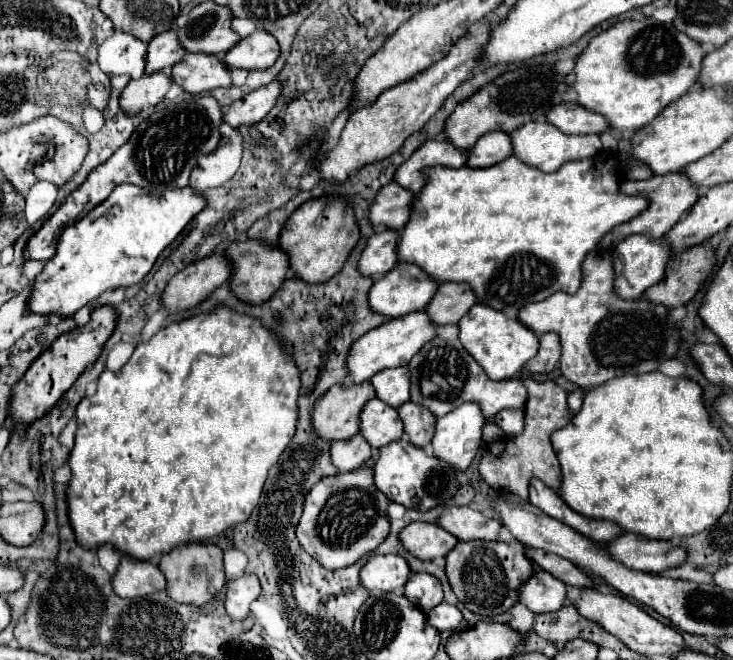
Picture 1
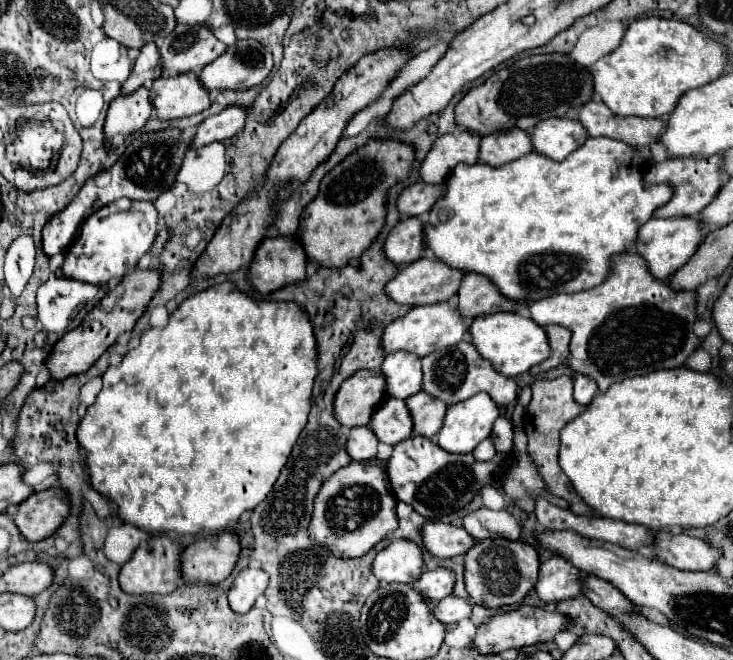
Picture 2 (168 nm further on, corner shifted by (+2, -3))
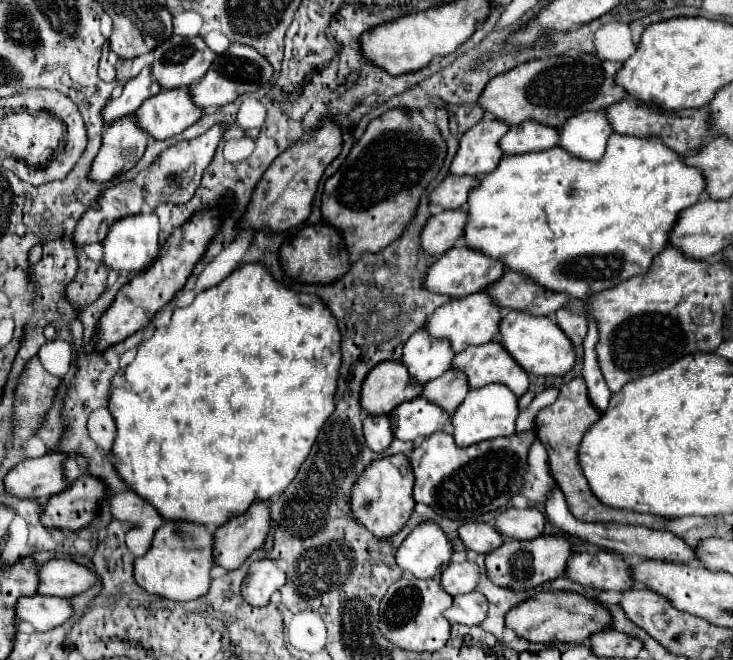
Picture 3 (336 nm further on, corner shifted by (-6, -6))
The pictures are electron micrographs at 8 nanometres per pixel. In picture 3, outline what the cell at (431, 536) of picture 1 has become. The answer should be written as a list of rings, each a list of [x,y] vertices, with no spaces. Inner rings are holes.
[[[466,523],[458,529],[458,533],[466,549],[472,549],[484,555],[498,549],[504,543],[504,535],[494,525],[488,525],[488,523]]]

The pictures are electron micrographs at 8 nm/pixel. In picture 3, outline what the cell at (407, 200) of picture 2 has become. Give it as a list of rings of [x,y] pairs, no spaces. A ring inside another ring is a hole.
[[[448,175],[430,195],[430,203],[438,205],[442,209],[460,209],[466,205],[468,195],[472,189],[476,189],[478,177],[470,175]]]

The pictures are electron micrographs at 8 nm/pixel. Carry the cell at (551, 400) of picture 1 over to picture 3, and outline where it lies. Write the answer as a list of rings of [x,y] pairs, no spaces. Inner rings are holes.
[[[582,377],[572,379],[570,383],[562,385],[558,399],[552,405],[540,409],[540,413],[536,417],[536,433],[538,433],[540,441],[544,443],[544,447],[548,451],[550,473],[552,473],[554,481],[558,483],[558,487],[564,491],[570,513],[580,521],[592,521],[592,523],[610,523],[610,521],[630,523],[630,517],[632,517],[632,525],[662,529],[668,519],[648,517],[648,515],[642,515],[642,513],[630,513],[630,511],[624,511],[624,509],[612,509],[612,507],[600,503],[598,497],[590,491],[588,481],[586,481],[586,477],[580,469],[580,463],[578,463],[578,447],[580,447],[580,441],[582,441],[584,433],[596,423],[596,419],[600,419],[600,411],[596,411],[596,407],[592,407],[592,403],[588,399],[588,393],[586,393],[586,383],[584,383]]]

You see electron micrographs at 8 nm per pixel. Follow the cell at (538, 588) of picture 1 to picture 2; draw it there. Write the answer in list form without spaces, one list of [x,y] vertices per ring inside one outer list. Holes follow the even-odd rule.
[[[552,556],[540,564],[540,574],[534,590],[546,604],[556,604],[564,598],[580,596],[580,574],[582,572],[562,556]]]

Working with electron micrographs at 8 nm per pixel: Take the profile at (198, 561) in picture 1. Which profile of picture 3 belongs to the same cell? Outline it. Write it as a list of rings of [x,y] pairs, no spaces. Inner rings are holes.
[[[256,501],[256,505],[250,505],[250,509],[244,515],[232,517],[232,521],[222,525],[214,533],[216,565],[222,565],[226,569],[240,567],[254,549],[262,547],[268,535],[268,527],[270,527],[268,501]]]

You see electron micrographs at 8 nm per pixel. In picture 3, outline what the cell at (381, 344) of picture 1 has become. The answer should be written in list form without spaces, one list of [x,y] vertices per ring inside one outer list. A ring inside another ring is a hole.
[[[486,291],[472,293],[462,299],[452,299],[450,303],[438,307],[426,321],[426,329],[432,337],[446,337],[456,353],[464,351],[468,345],[482,345],[498,337],[498,325],[502,321],[500,307],[492,301]]]

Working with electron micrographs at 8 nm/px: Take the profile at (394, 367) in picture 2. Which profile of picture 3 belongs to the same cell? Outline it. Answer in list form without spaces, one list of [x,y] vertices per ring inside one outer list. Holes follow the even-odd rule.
[[[422,327],[406,341],[402,361],[412,379],[428,383],[450,369],[454,355],[448,341],[432,341],[430,333]]]

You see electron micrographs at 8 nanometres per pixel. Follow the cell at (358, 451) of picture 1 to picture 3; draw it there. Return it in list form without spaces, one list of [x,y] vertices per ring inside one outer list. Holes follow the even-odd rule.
[[[366,415],[364,417],[364,437],[372,451],[384,451],[392,443],[392,425],[388,415]]]

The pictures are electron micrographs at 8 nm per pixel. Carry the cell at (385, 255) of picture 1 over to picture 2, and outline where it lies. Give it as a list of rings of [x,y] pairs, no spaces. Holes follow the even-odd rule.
[[[420,218],[400,220],[390,230],[382,246],[386,260],[398,268],[418,260],[422,250],[424,250],[424,242],[422,242],[422,220]]]

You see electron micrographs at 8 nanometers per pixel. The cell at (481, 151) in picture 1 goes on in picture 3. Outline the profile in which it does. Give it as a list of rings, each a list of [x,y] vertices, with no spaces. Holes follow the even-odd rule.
[[[524,121],[520,125],[512,125],[510,131],[500,139],[500,147],[506,155],[520,155],[530,151],[544,151],[556,147],[558,129],[550,125],[540,125],[538,121]]]

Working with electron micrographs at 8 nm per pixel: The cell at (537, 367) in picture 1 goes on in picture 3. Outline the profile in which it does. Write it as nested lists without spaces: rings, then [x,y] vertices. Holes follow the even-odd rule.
[[[560,309],[556,313],[558,325],[560,329],[570,337],[570,341],[574,343],[574,347],[580,347],[584,337],[586,337],[586,317],[582,313],[574,313],[570,309]]]

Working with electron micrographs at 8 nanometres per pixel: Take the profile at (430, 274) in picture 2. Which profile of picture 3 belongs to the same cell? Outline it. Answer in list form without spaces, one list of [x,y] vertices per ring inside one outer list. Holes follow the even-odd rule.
[[[456,245],[448,253],[444,253],[426,273],[424,285],[426,289],[434,293],[444,293],[444,295],[454,295],[454,297],[466,297],[472,293],[478,293],[492,283],[496,283],[504,273],[504,265],[500,261],[492,261],[492,257],[484,257],[484,253],[476,253],[474,249],[468,249],[466,245]]]

